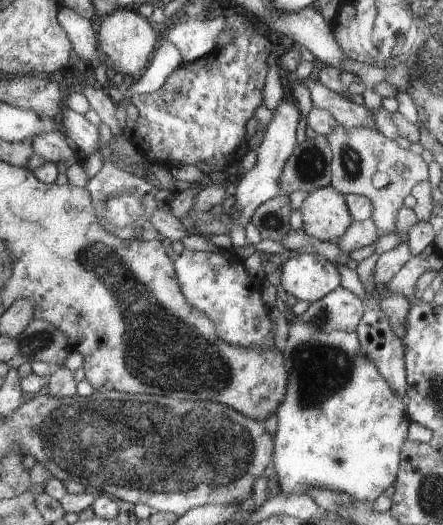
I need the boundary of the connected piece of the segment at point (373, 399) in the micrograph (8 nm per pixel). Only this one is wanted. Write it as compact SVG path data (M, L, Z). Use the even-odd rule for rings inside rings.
M286 315L288 321L288 337L285 344L284 356L285 366L289 370L289 388L285 394L283 404L277 409L276 420L277 430L275 436L274 464L276 465L276 474L279 478L279 484L282 492L287 496L291 494L305 494L307 490L319 488L319 490L333 490L333 492L345 492L349 494L353 500L361 502L361 500L377 500L379 496L385 494L385 490L389 486L394 486L397 482L398 472L401 468L401 452L403 452L403 444L408 438L409 428L412 418L407 412L407 399L399 396L391 384L383 378L383 374L379 372L377 364L373 360L369 360L367 356L363 356L361 352L361 340L357 336L357 331L333 331L333 332L316 332L311 330L309 324L297 320L297 316Z

